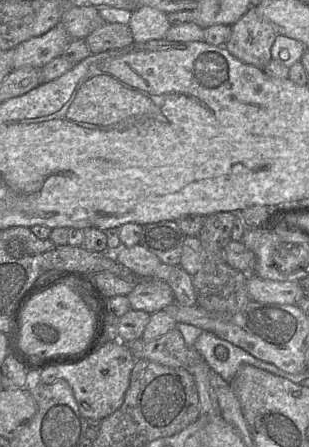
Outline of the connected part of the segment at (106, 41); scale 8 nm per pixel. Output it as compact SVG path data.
M105 22L91 34L85 41L93 54L110 49L120 49L134 43L133 35L128 25Z

